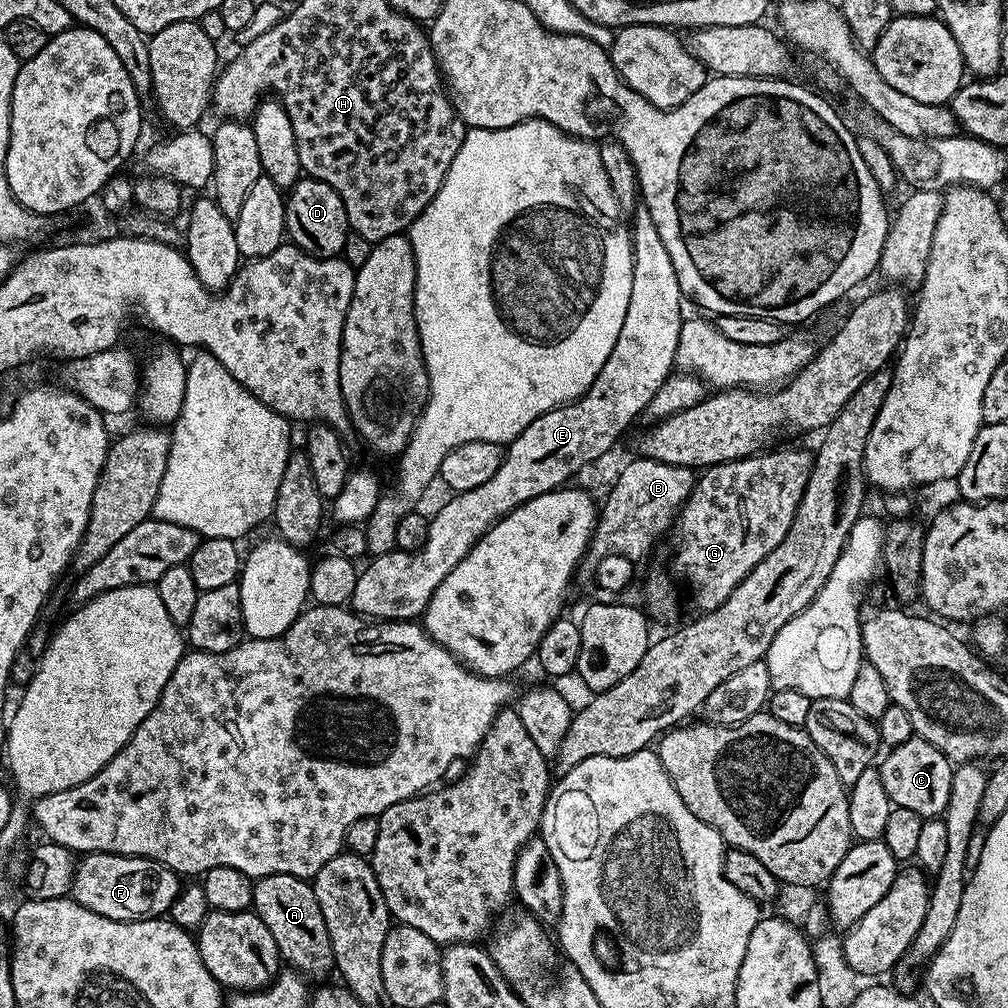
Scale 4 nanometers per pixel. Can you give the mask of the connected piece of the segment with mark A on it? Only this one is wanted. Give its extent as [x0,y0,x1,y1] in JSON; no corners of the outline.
[251,874,333,977]

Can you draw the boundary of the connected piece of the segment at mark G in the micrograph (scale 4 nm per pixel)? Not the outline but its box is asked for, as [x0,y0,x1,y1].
[671,448,813,613]

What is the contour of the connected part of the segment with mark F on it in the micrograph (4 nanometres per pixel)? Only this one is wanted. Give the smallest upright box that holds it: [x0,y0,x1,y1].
[71,853,182,921]

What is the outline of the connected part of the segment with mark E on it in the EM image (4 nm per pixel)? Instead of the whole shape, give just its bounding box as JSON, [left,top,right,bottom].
[350,206,686,622]

